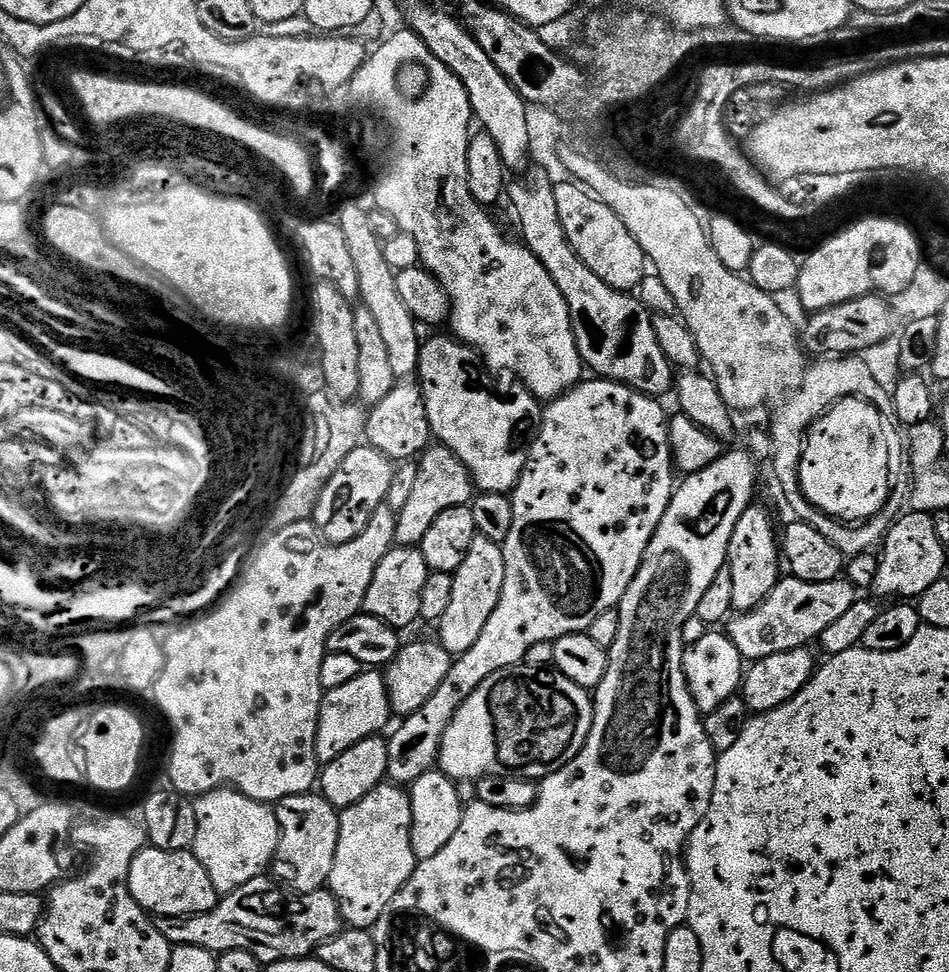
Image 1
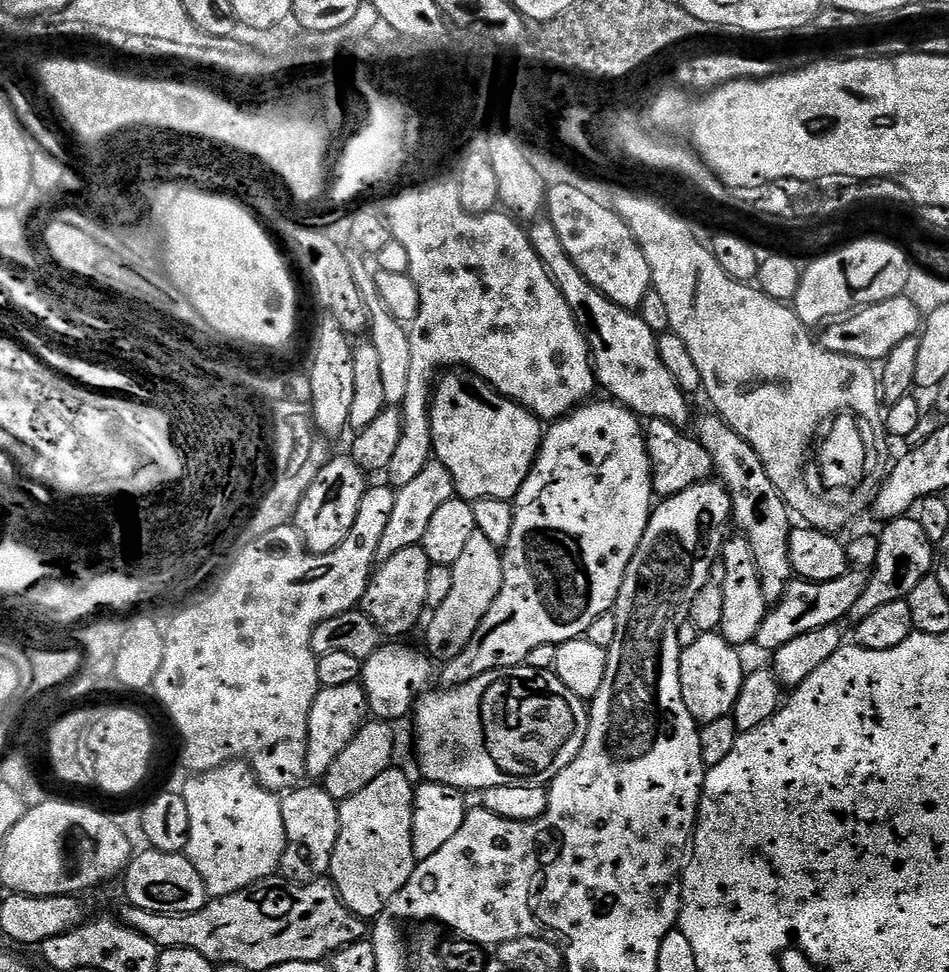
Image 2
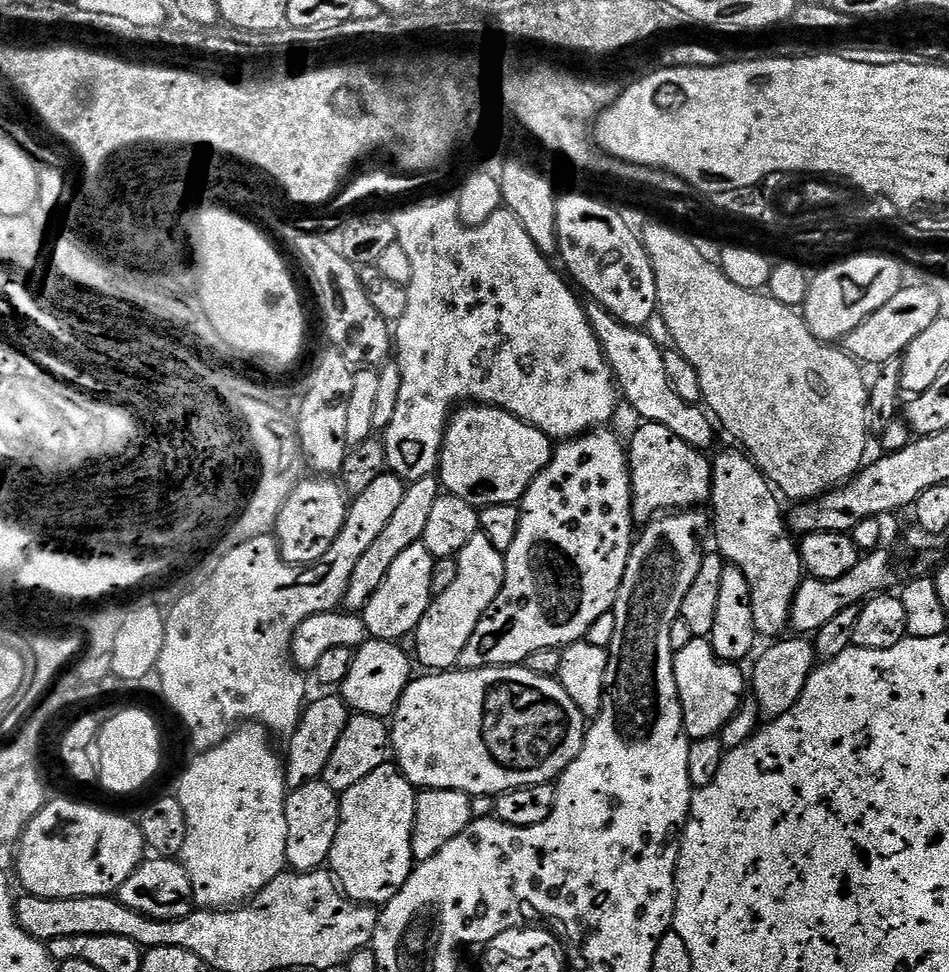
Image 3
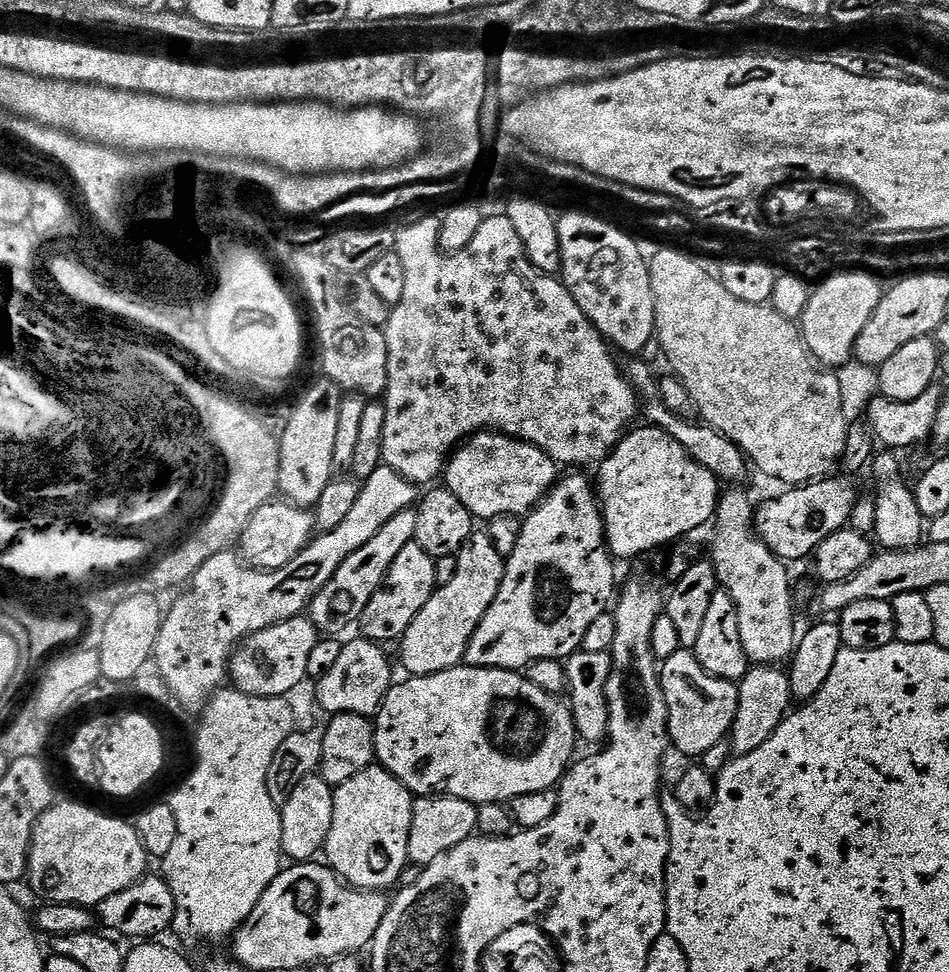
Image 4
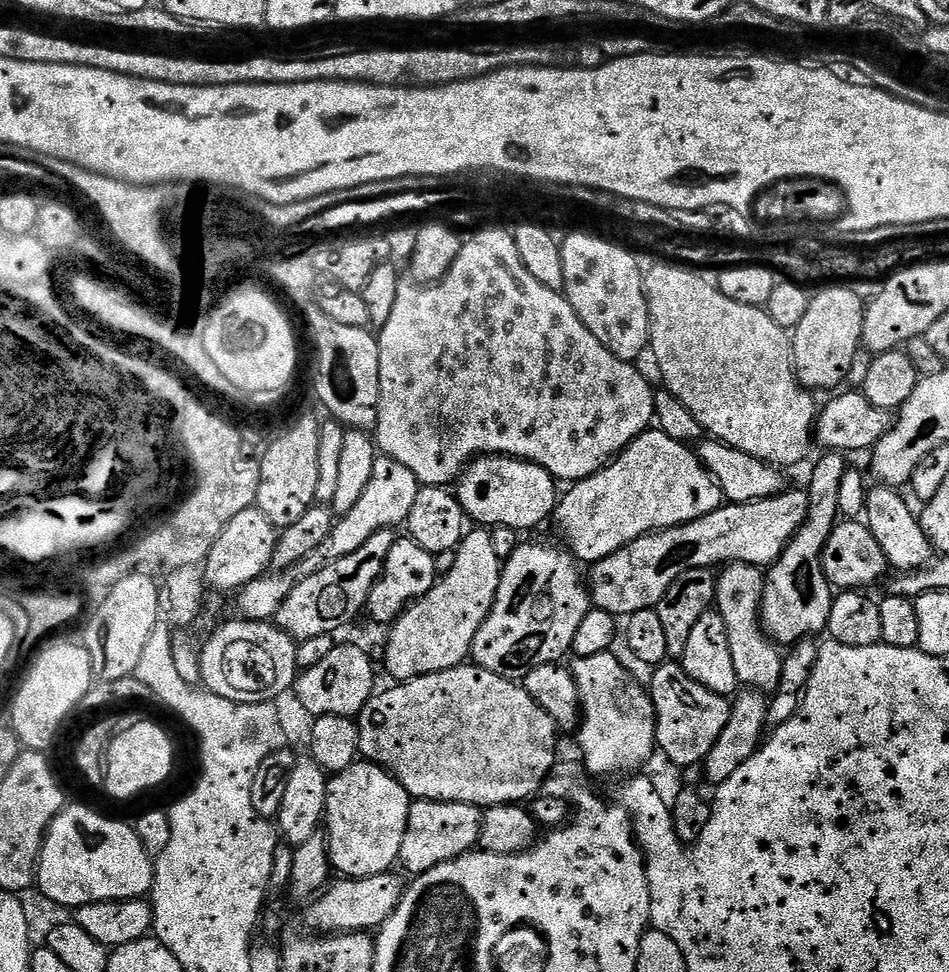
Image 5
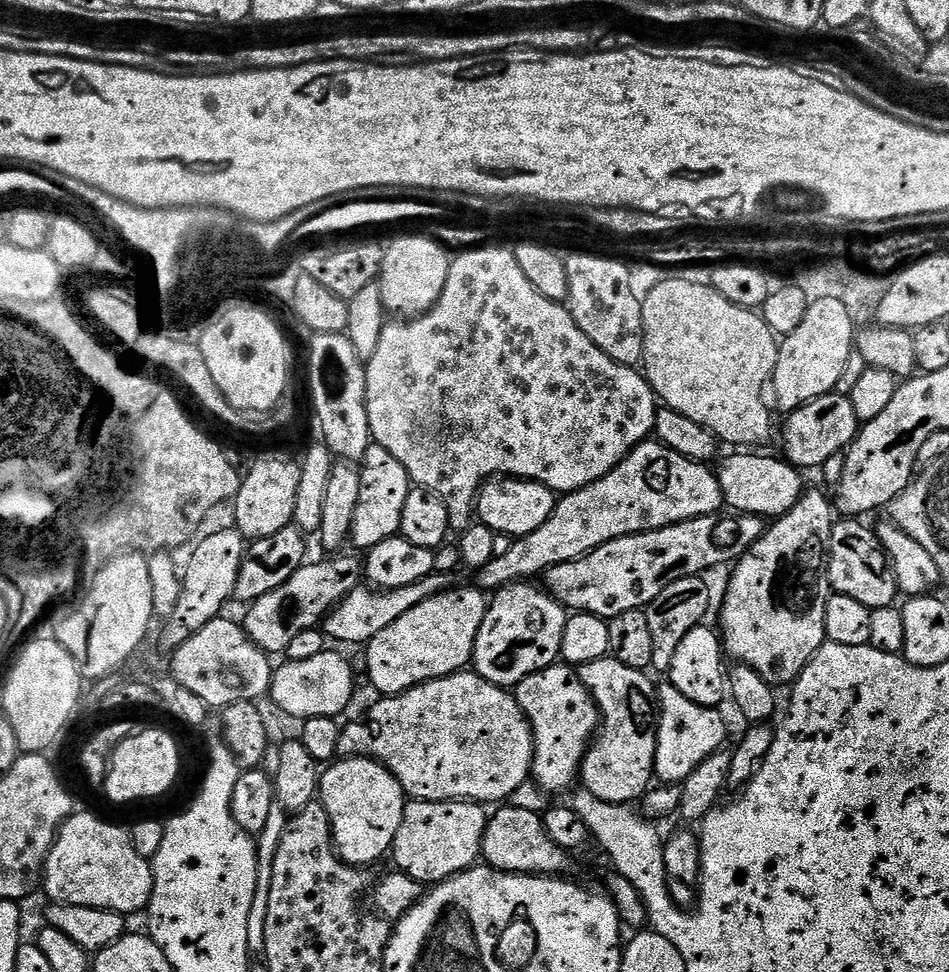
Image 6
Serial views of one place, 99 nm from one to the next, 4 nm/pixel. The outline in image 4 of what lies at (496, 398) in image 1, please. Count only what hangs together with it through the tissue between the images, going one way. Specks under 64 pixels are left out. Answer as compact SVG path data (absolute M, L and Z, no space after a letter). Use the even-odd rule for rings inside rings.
M485 430L468 437L457 447L442 473L442 480L477 521L496 520L499 516L520 518L531 512L557 483L556 471L556 461L538 446Z

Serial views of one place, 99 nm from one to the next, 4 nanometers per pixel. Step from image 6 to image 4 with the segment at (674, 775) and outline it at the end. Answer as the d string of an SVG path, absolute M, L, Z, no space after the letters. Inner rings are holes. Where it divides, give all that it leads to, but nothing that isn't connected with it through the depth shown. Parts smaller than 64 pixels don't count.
M681 650L667 657L659 665L660 685L666 698L668 707L668 738L671 747L677 748L688 757L701 758L711 747L725 743L726 737L732 730L735 712L738 710L739 690L730 680L723 680L711 676L696 660L696 653L692 650Z

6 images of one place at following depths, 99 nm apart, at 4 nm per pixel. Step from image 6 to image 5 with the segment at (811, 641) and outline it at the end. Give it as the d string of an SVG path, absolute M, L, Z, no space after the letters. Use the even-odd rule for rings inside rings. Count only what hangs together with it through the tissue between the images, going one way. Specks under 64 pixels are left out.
M828 450L825 456L812 468L812 488L810 487L810 515L807 522L796 532L795 538L788 543L786 550L776 563L767 569L764 581L764 597L760 603L760 622L764 631L777 645L791 646L800 640L815 637L815 632L823 633L828 627L830 610L834 599L834 589L824 573L824 547L832 529L838 523L836 511L840 508L840 491L844 488L844 475L848 472L849 457L839 450Z

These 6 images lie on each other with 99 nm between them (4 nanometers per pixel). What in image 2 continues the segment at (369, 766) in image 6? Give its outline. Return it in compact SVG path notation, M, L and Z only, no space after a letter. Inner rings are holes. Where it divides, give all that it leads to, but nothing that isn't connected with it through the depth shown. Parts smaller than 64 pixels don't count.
M393 766L378 774L370 786L358 790L350 798L339 801L340 825L338 842L332 855L330 879L340 893L340 900L355 916L375 918L387 908L389 902L406 886L410 874L418 863L412 841L412 807L414 806L414 783L399 766Z

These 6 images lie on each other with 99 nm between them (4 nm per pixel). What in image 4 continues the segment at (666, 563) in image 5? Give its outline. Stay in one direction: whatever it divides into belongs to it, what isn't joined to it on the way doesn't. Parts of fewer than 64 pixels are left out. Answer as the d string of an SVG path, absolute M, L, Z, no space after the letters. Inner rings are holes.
M836 474L833 480L817 478L809 483L789 487L781 496L768 500L757 507L754 523L758 535L771 552L785 562L804 560L815 553L817 546L826 542L830 534L839 532L849 523L856 508L855 479L844 474Z

